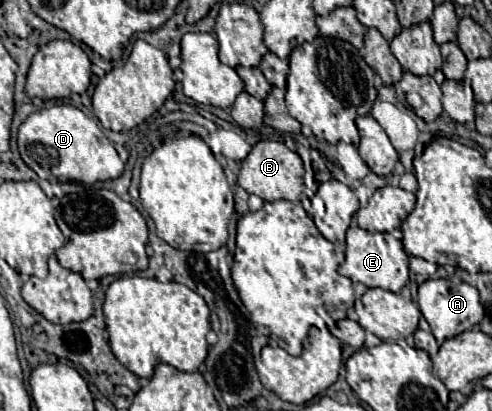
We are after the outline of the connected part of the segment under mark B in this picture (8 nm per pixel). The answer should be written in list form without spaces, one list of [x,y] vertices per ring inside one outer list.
[[[261,140],[257,142],[247,158],[241,164],[239,170],[239,186],[245,188],[249,194],[257,194],[265,202],[273,200],[289,200],[289,202],[301,202],[303,196],[303,162],[297,152],[291,152],[283,142],[271,142]]]

